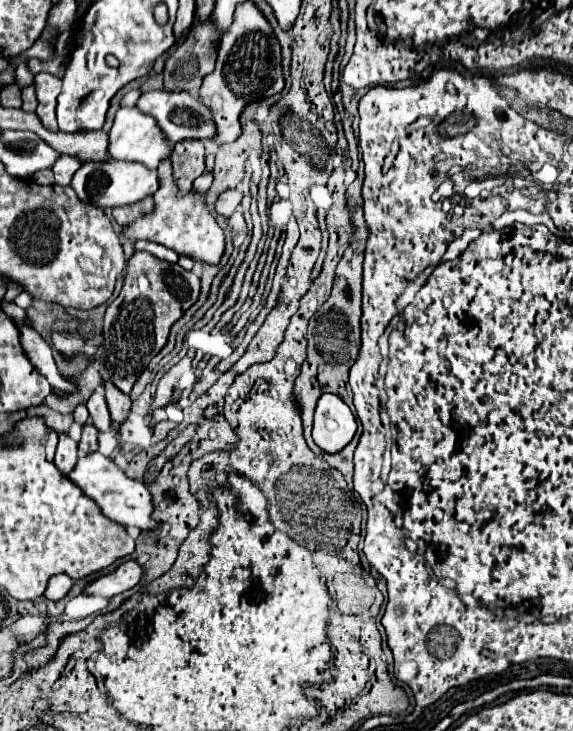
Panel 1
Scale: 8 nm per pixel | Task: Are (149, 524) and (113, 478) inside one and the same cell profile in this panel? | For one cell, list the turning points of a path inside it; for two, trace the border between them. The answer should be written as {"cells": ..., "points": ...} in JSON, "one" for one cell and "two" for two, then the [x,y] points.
{"cells":"one","points":[[148,524],[143,510]]}

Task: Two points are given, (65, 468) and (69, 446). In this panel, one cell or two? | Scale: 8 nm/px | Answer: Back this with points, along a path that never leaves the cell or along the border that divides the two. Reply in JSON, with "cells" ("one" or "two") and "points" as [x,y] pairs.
{"cells":"one","points":[[70,457]]}

